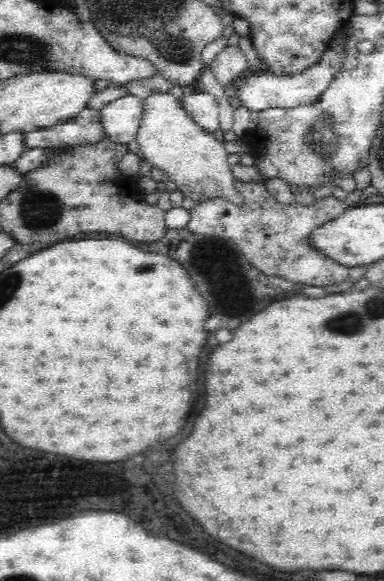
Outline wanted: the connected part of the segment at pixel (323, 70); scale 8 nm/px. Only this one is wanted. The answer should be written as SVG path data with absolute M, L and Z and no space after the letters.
M331 43L328 51L324 53L322 61L318 64L312 65L310 69L301 71L300 73L272 73L270 71L252 71L238 87L236 87L233 104L240 105L244 109L252 112L261 112L267 109L290 109L296 105L308 105L314 103L321 95L321 91L328 85L328 81L332 79L332 73L336 73L341 67L341 62L344 60L343 51L337 49L337 43Z

